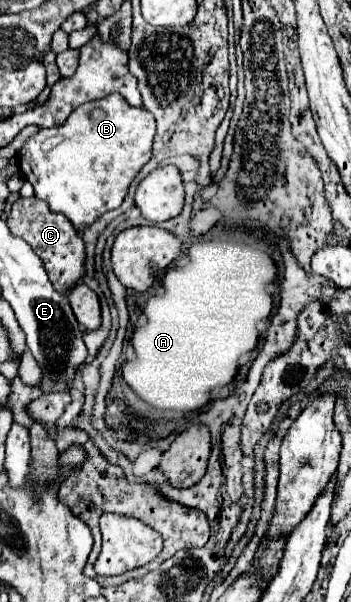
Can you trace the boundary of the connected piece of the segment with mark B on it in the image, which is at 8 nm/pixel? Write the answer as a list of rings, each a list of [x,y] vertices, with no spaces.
[[[111,94],[71,112],[65,124],[39,130],[17,154],[21,174],[33,184],[35,196],[47,200],[53,212],[65,214],[75,228],[95,222],[107,210],[119,208],[131,180],[151,158],[155,118]]]

